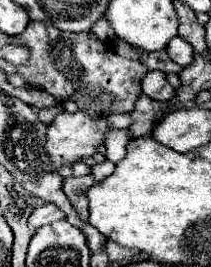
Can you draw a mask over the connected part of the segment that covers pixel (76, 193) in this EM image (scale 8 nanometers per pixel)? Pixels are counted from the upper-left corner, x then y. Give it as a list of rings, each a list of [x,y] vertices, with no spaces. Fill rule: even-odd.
[[[70,175],[70,177],[64,179],[64,185],[62,185],[62,189],[64,189],[66,197],[70,199],[72,207],[76,209],[80,221],[88,219],[88,201],[84,197],[84,189],[88,189],[92,183],[94,183],[92,175],[88,175],[88,177],[74,177],[74,175]]]

